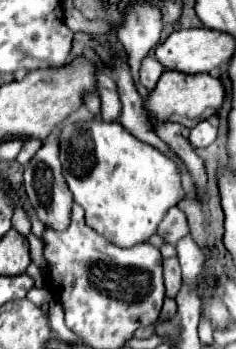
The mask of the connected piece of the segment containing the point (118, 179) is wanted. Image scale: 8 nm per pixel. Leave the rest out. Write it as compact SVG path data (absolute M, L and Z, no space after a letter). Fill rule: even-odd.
M103 119L79 121L63 127L61 131L61 165L63 177L73 193L75 203L85 209L85 221L97 233L105 235L109 241L121 247L133 247L137 243L147 241L167 213L169 207L177 205L181 199L181 175L177 173L177 163L165 157L161 151L145 145L137 137L133 137L121 123L107 123Z

